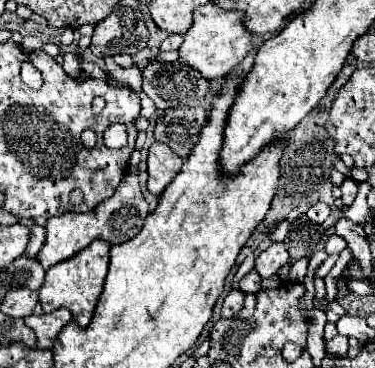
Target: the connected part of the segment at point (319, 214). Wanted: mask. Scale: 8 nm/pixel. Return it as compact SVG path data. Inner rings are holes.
M318 201L318 203L314 203L314 205L308 209L306 215L308 215L310 221L314 221L314 223L324 223L324 221L328 219L328 215L330 215L330 207L328 207L326 203Z

